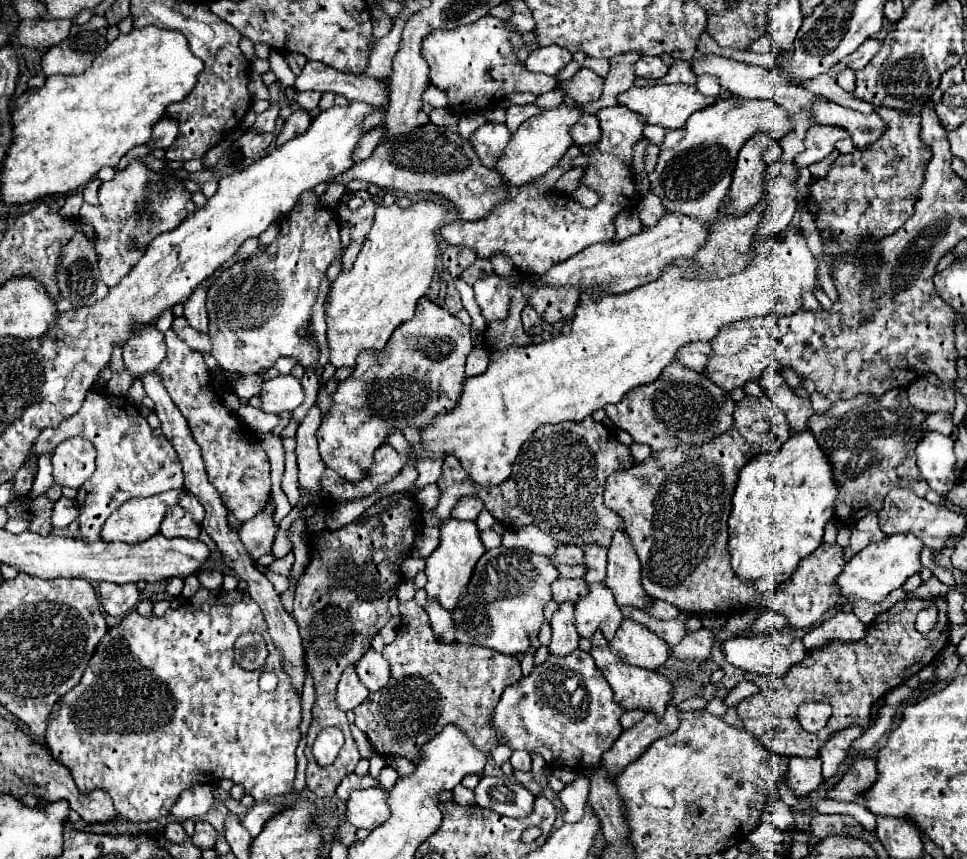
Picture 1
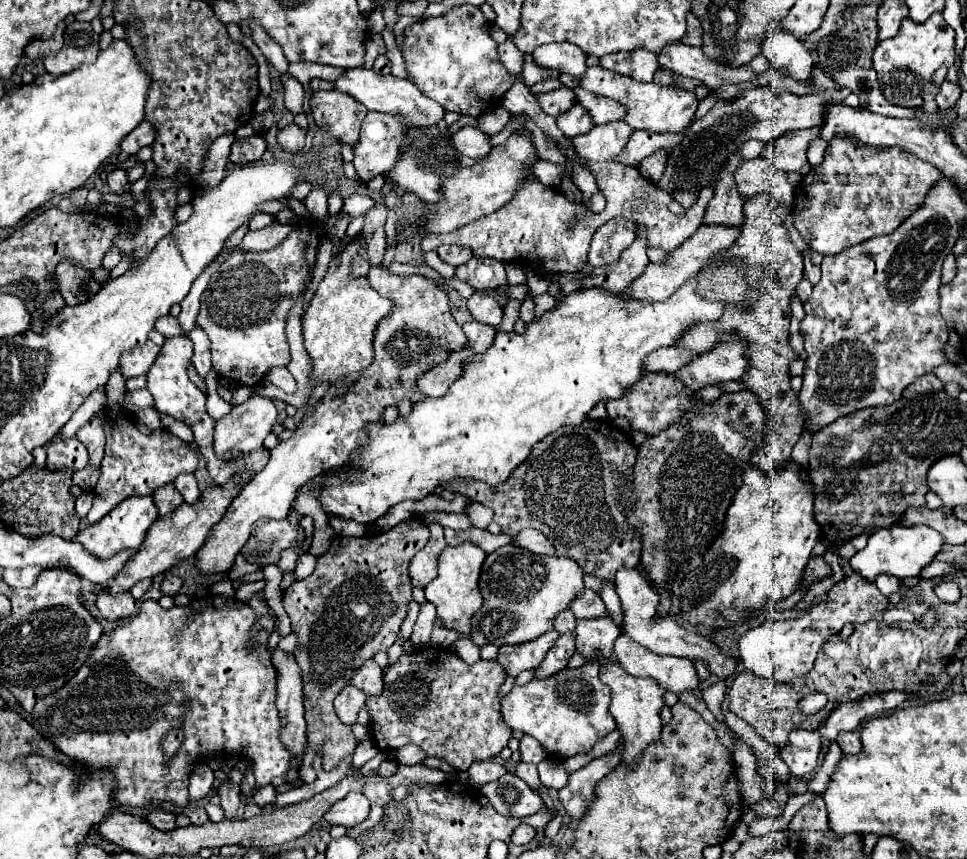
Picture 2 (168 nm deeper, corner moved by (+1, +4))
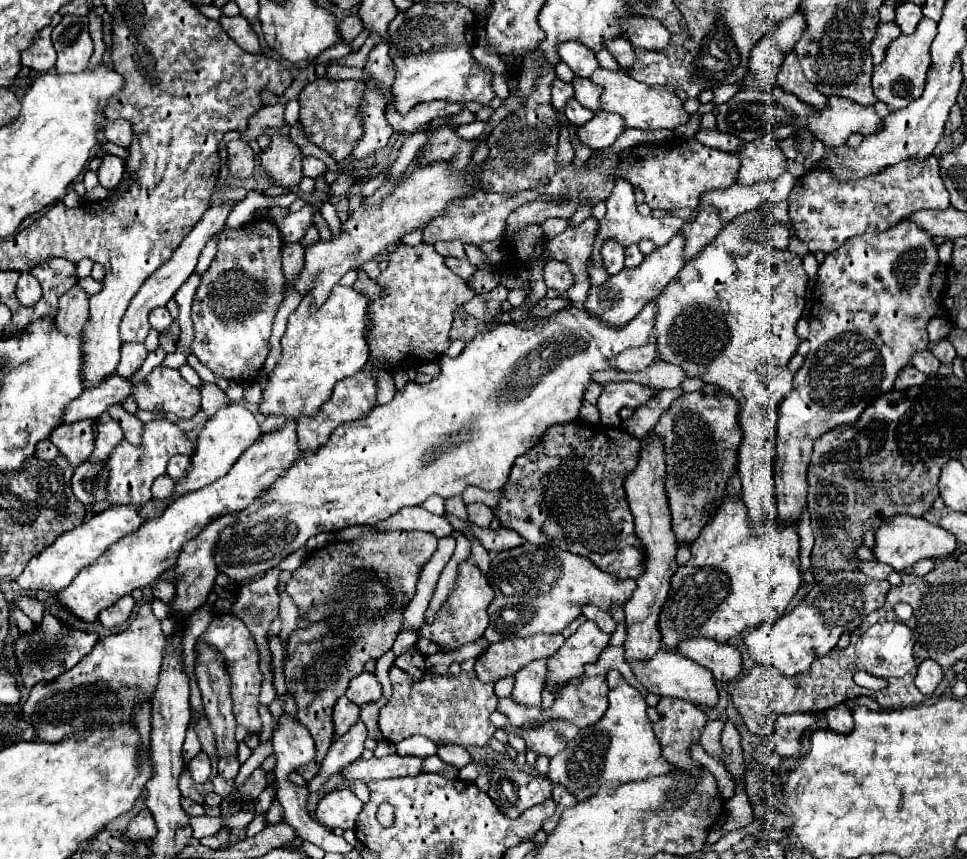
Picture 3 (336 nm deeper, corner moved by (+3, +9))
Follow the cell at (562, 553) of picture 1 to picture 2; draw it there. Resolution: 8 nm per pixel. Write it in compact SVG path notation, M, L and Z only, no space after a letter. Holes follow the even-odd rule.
M525 529L521 531L519 535L515 535L513 539L513 545L519 545L519 547L525 547L529 551L535 551L535 553L545 553L545 555L555 555L555 549L551 545L551 541L547 541L541 533L533 531L533 529Z

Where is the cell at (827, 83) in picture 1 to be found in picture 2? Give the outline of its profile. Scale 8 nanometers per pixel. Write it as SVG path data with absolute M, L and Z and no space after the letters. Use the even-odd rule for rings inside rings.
M695 17L687 19L687 31L685 31L685 37L681 37L681 43L701 47L701 33L703 33L703 29L701 29L699 21Z

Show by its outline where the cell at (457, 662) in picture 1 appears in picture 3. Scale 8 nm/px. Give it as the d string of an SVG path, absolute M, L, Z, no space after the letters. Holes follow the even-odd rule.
M395 664L389 670L389 680L393 684L393 694L379 710L379 730L389 742L395 744L413 734L421 734L437 746L459 744L463 748L485 748L493 738L495 726L489 722L489 714L497 708L499 700L493 692L493 682L481 682L475 672L461 672L459 676L425 672L423 680L415 680Z

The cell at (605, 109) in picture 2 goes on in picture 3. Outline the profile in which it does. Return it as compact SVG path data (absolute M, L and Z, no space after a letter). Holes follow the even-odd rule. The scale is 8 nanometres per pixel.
M573 78L573 88L575 88L575 100L579 104L583 104L585 108L589 108L591 112L599 112L601 110L601 94L603 94L603 88L593 84L589 78Z

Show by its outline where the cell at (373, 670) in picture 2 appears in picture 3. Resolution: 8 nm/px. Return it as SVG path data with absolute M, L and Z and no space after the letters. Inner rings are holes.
M363 670L359 676L355 676L345 692L345 696L349 700L353 700L355 704L367 704L367 702L375 702L381 698L381 684L375 678L373 672Z

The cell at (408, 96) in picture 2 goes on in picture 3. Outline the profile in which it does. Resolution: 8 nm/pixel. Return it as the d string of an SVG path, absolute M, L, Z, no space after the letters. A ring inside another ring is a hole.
M389 90L389 104L385 110L385 118L391 124L393 130L399 132L417 132L421 130L425 124L429 124L433 118L441 118L441 116L451 116L461 112L461 104L451 104L445 100L431 100L431 102L421 102L417 106L413 106L407 114L401 114L395 108L395 100L391 98L391 90Z

